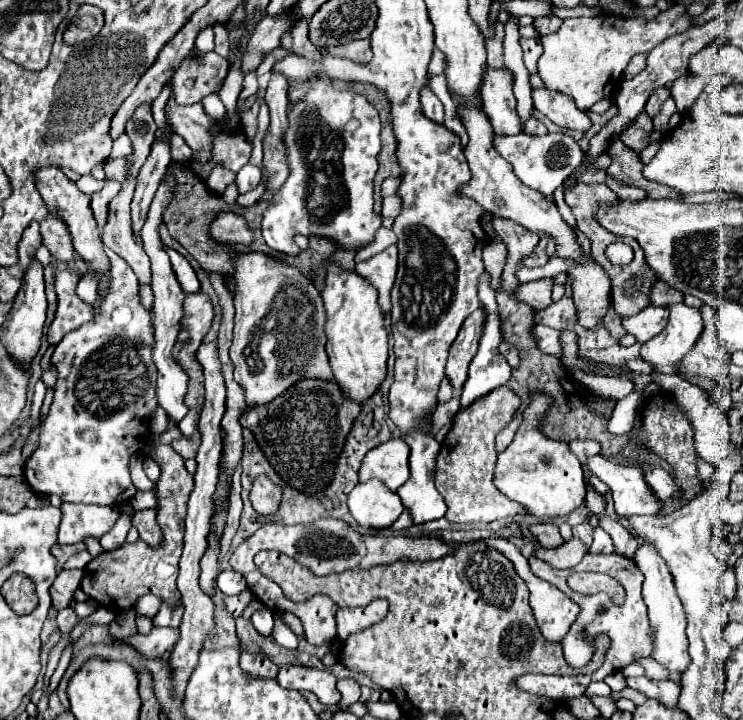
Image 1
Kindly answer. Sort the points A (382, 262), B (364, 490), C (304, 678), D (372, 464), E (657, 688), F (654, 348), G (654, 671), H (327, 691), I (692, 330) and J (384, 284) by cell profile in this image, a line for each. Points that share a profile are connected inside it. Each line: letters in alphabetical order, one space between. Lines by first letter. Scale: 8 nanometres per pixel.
A J
B
C H
D
E
F I
G

